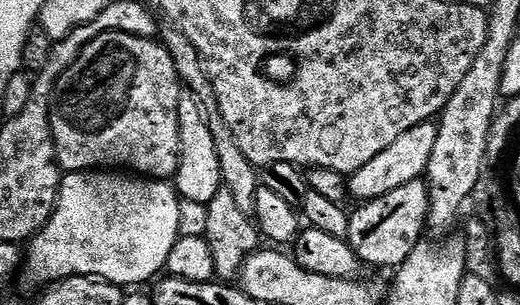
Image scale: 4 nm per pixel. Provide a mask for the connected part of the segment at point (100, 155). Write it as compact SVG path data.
M122 32L99 34L63 70L49 103L51 134L62 173L128 170L151 180L172 181L179 166L179 98L183 85L164 44Z

